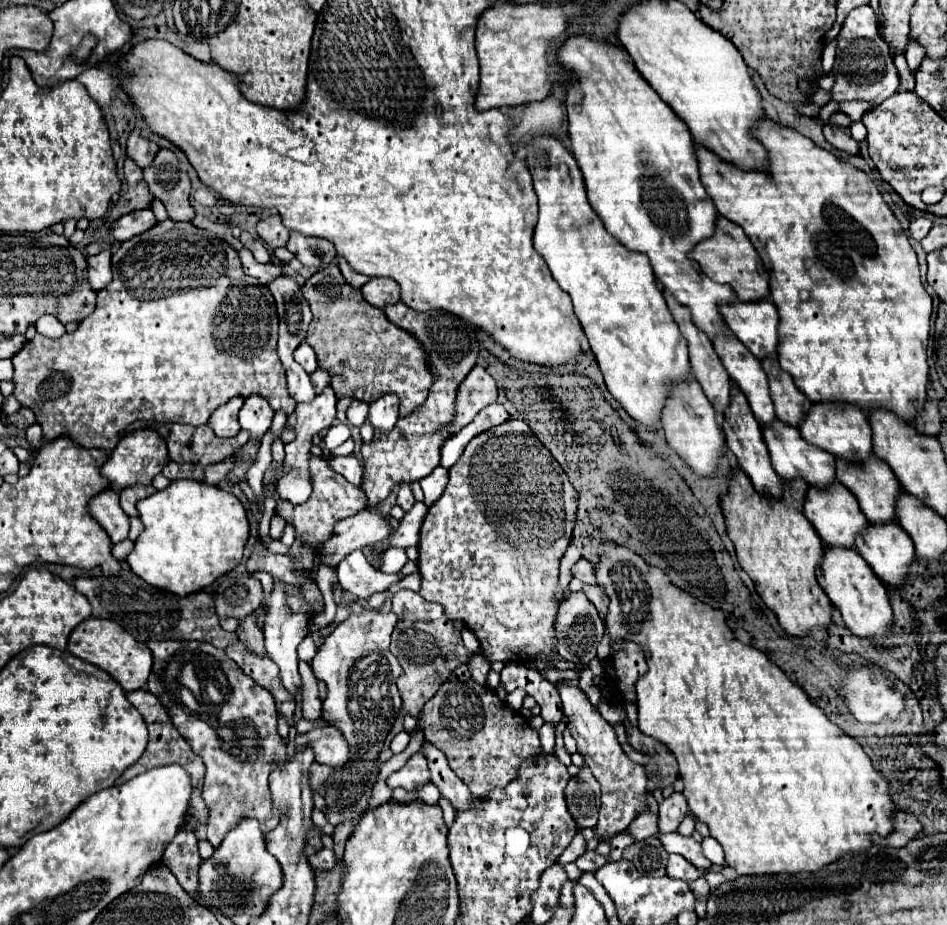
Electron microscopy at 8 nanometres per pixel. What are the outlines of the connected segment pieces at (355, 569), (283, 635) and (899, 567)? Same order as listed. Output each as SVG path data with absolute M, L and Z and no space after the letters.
M360 549L348 553L338 565L340 585L360 599L366 599L374 591L388 591L390 587L400 583L400 579L402 579L402 571L388 575L376 571Z
M274 581L274 593L268 599L268 615L266 615L266 627L264 627L264 637L266 637L266 653L270 655L270 659L278 665L280 669L280 681L284 685L284 689L296 697L298 691L302 691L302 679L298 673L298 657L296 657L296 647L304 641L304 637L308 635L308 619L304 615L288 615L286 605L286 593L292 593L294 589Z
M868 525L868 529L856 539L856 551L864 557L864 561L872 567L876 577L892 589L902 589L906 575L910 571L910 565L914 561L914 543L908 537L908 533L898 525Z

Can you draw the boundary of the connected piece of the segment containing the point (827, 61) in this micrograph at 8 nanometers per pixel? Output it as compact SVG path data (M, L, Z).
M828 43L822 51L822 75L828 75L830 69L832 69L832 63L834 63L834 57L836 57L836 43Z

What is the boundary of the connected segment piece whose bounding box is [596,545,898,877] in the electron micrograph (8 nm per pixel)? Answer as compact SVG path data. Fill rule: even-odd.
M604 545L600 551L600 565L596 567L598 585L604 589L604 593L610 597L608 615L606 615L606 627L610 631L610 643L614 645L616 639L632 639L638 643L646 655L648 673L636 681L636 705L638 705L638 727L644 735L650 735L658 741L662 741L672 755L676 757L680 765L680 777L684 779L684 797L688 801L688 807L692 815L696 815L700 821L708 823L710 835L718 839L718 843L724 849L726 865L732 867L740 877L742 875L778 875L788 873L796 875L800 871L818 871L828 867L830 863L842 859L844 855L860 855L868 851L874 843L874 835L888 837L894 831L894 815L898 811L898 805L894 803L894 797L890 793L890 781L884 777L882 771L878 771L870 757L864 753L860 743L854 737L848 737L826 719L824 711L810 703L806 693L794 685L780 667L772 665L768 657L732 637L732 631L728 629L724 615L710 605L700 603L690 593L676 589L676 585L670 583L670 579L656 567L648 567L640 555L634 551L628 551L624 547L612 547Z

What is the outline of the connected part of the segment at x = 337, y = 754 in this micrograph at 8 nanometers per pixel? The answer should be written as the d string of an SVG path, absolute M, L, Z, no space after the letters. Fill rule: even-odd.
M332 725L312 729L296 737L296 747L312 745L316 761L332 767L344 767L352 759L352 745L346 743L344 733Z

